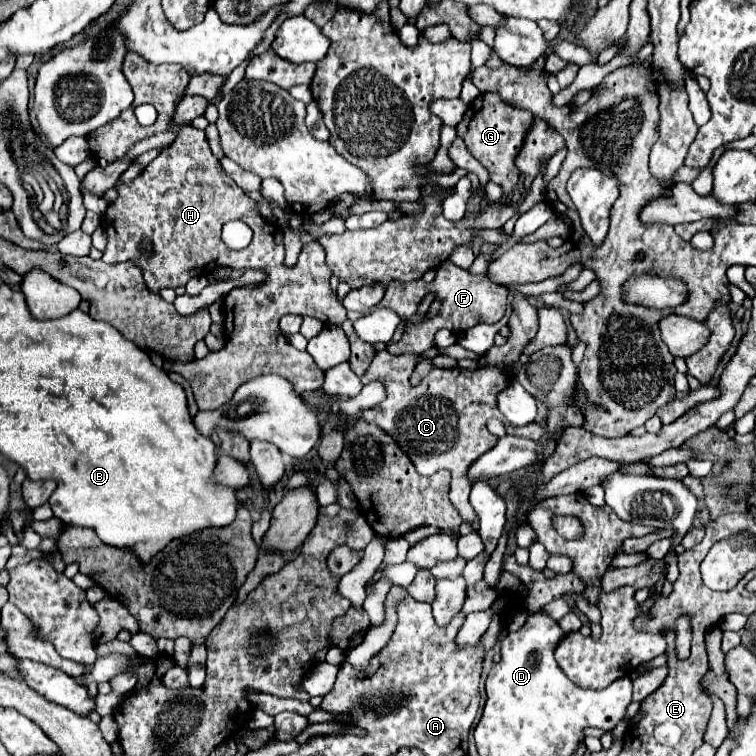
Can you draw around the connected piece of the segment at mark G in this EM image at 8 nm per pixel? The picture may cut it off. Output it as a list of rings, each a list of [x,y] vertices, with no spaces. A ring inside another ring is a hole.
[[[479,94],[467,108],[463,120],[457,124],[457,136],[463,138],[467,150],[487,168],[489,178],[505,190],[505,196],[501,200],[507,200],[507,194],[515,188],[519,180],[519,170],[515,166],[515,158],[519,150],[523,148],[525,136],[533,124],[531,112],[523,112],[517,108],[511,108],[495,94]]]

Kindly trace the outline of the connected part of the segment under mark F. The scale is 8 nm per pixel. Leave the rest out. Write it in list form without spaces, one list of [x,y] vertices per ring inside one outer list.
[[[445,260],[443,264],[439,264],[437,276],[431,282],[431,286],[435,286],[435,288],[439,286],[441,288],[441,290],[435,290],[435,292],[443,300],[443,310],[435,318],[431,318],[429,322],[421,322],[421,326],[417,330],[417,338],[421,338],[421,342],[425,342],[425,340],[427,342],[433,342],[435,332],[441,330],[441,328],[447,328],[453,334],[461,334],[467,328],[475,326],[479,322],[479,318],[485,324],[495,324],[507,312],[507,292],[503,292],[503,286],[493,284],[485,274],[473,276],[467,270],[457,268],[449,260]]]

